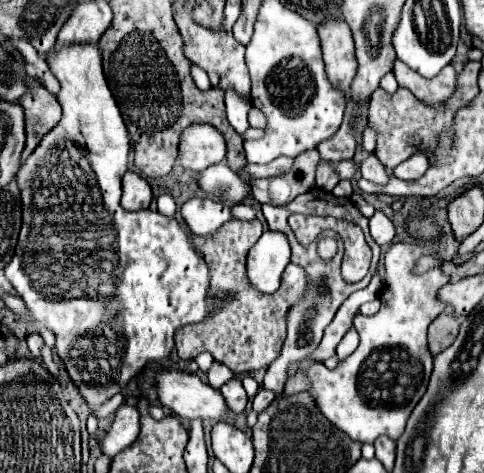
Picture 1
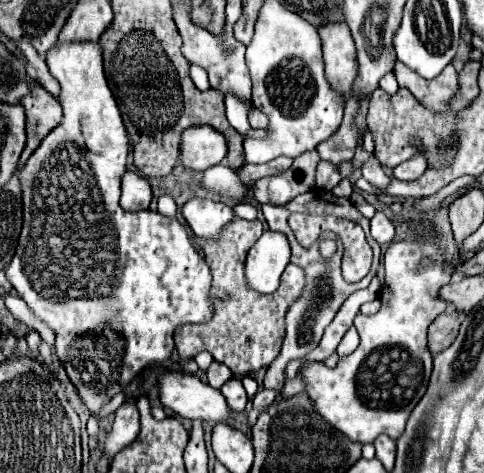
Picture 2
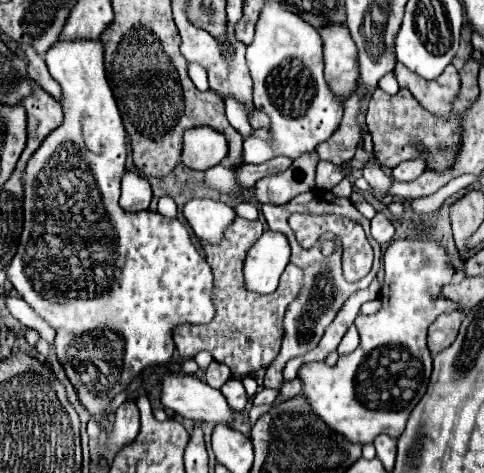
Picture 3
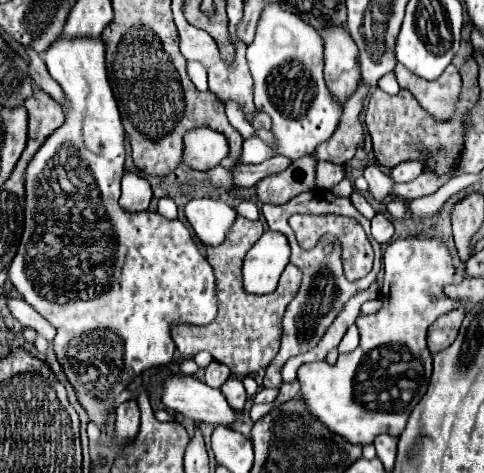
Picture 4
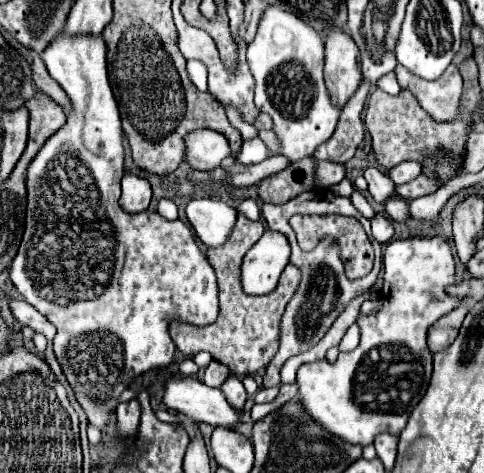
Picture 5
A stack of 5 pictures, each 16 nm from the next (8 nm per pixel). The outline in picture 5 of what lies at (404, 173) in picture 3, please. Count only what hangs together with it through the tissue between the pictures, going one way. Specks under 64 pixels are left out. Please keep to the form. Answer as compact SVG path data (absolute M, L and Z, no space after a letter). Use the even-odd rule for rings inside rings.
M402 162L398 166L394 166L390 170L390 178L396 182L396 184L404 184L404 182L412 182L412 178L420 176L422 174L422 164L420 162Z

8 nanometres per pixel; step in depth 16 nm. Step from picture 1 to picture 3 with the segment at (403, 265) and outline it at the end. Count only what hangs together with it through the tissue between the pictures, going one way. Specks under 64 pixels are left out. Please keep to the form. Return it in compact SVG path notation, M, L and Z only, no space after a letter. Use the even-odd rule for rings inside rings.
M416 238L416 240L396 240L390 242L388 250L384 252L384 286L380 290L382 308L372 314L364 316L358 314L362 328L362 340L360 346L348 354L340 356L338 364L334 368L326 366L324 362L310 362L300 368L300 378L304 382L302 394L308 398L312 410L336 432L344 434L350 442L358 444L370 444L378 434L388 434L392 438L398 438L404 432L406 420L414 406L420 402L420 398L426 392L430 374L432 374L432 354L426 346L426 330L428 326L448 308L452 310L454 304L446 298L442 298L440 290L444 284L452 282L452 262L446 256L446 250L430 238Z

